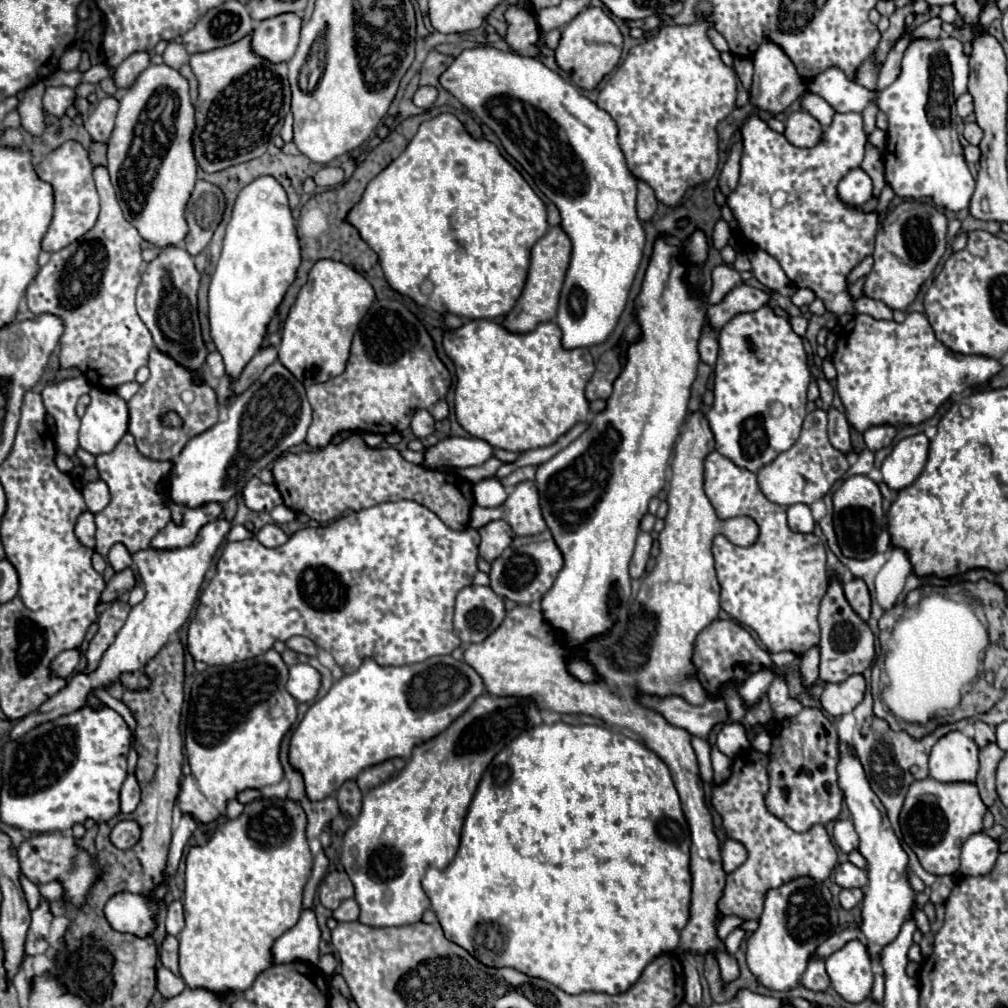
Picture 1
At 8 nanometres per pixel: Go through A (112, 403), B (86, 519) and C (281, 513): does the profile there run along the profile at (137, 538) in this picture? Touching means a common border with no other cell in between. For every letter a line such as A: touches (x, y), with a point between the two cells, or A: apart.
A: touches (114, 446)
B: touches (95, 531)
C: apart

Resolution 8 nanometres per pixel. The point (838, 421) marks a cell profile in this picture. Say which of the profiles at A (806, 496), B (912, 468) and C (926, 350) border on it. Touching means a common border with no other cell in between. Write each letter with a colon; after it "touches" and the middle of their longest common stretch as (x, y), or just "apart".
A: touches (830, 441)
B: apart
C: touches (847, 419)

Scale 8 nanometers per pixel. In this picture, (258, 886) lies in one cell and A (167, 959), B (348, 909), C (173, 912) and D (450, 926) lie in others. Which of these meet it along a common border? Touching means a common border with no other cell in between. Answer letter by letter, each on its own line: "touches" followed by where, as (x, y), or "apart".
A: touches (178, 955)
B: apart
C: touches (183, 918)
D: apart

